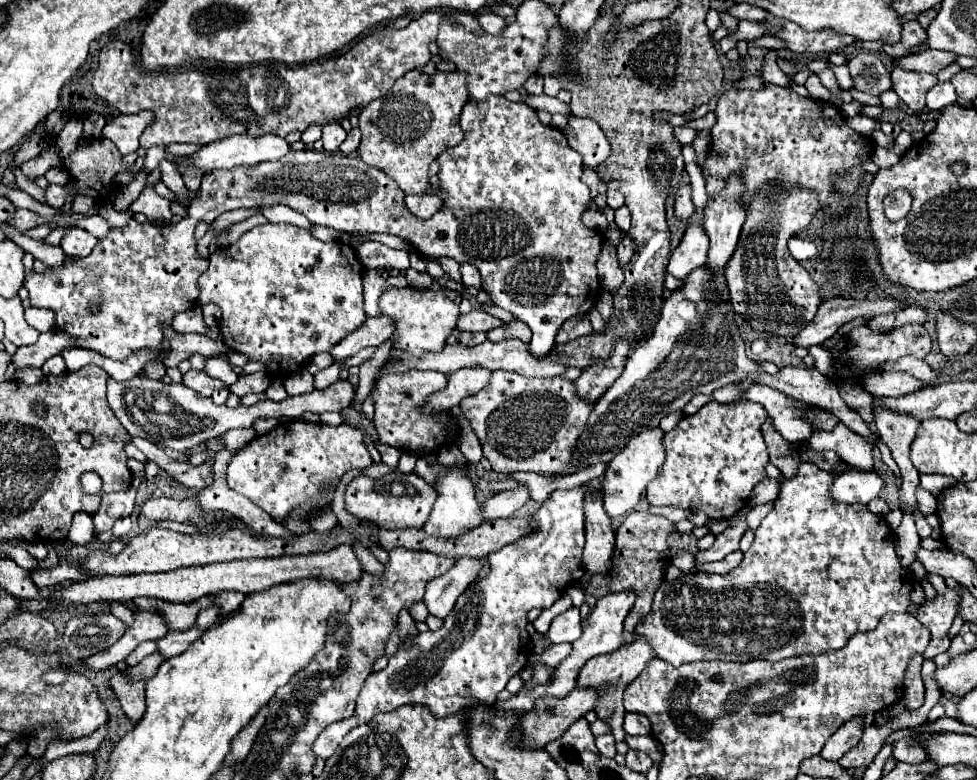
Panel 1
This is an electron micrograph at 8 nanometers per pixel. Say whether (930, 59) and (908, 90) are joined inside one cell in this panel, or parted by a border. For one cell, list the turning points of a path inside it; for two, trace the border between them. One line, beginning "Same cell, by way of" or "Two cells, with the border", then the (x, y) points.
Two cells, with the border (895, 67), (896, 69), (913, 71), (914, 73), (927, 73), (937, 75)

